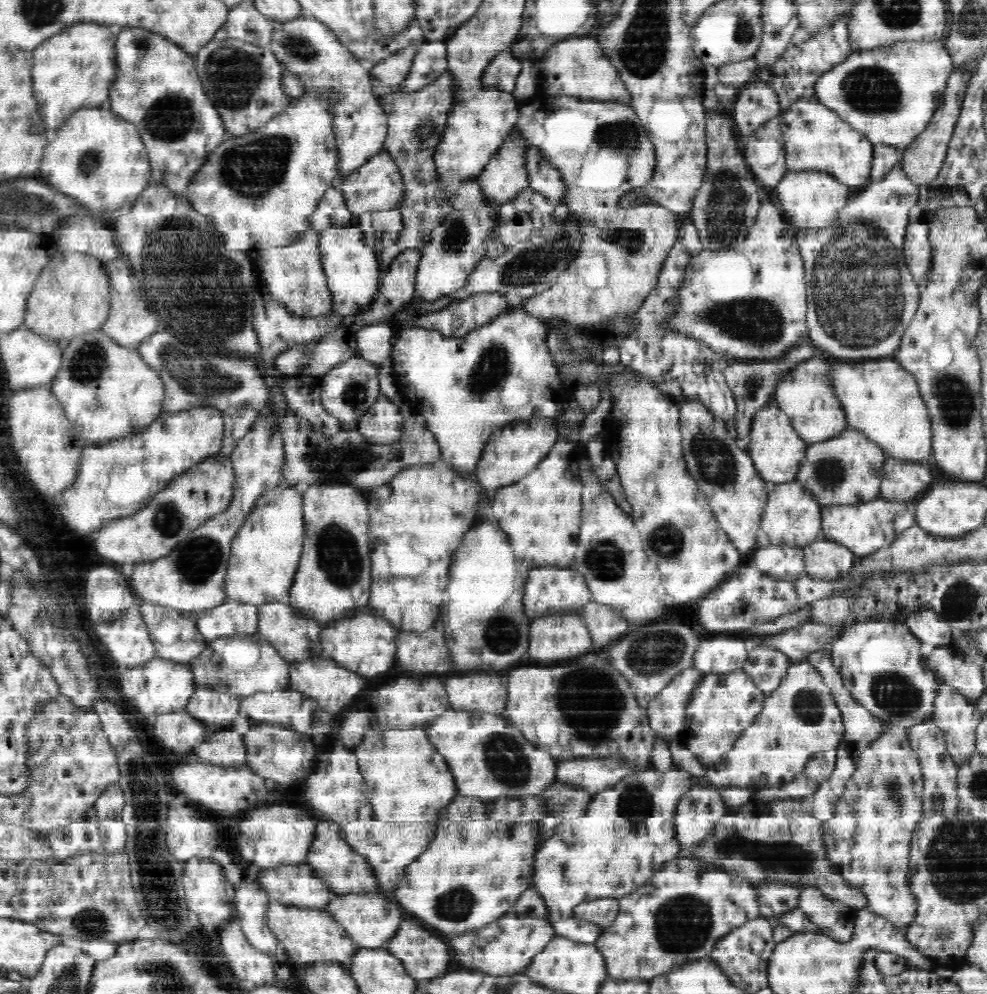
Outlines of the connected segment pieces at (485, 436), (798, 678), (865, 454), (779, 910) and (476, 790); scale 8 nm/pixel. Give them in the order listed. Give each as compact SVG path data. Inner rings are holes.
M516 307L463 337L442 336L438 331L426 329L397 330L391 350L395 385L404 402L425 418L428 430L440 447L441 459L452 470L474 475L488 440L506 426L534 417L560 417L562 402L556 398L556 391L563 383L547 345L549 331L546 322Z
M808 660L792 663L778 690L766 696L756 720L737 737L720 762L706 766L702 780L693 778L692 786L711 786L716 791L727 787L783 786L804 770L816 752L838 748L844 736L842 722L840 710L818 670Z
M848 428L841 436L808 444L806 458L795 480L814 493L822 506L870 501L880 496L881 472L887 457L883 448L867 434Z
M762 884L756 886L760 915L766 919L778 918L799 906L801 888L793 884Z
M448 709L437 716L425 727L427 737L444 757L455 774L455 780L460 780L460 796L480 796L480 801L495 801L501 797L539 796L556 783L556 760L547 750L524 738L520 729L509 722L506 717L496 713Z

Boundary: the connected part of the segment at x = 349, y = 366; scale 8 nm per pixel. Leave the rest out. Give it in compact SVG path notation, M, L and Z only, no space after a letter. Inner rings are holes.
M357 355L344 363L338 364L323 376L317 376L317 383L321 389L321 404L329 412L330 416L336 417L342 431L354 430L358 427L358 420L381 395L379 368Z

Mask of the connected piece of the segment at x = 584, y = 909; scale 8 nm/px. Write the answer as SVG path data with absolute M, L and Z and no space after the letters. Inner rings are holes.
M596 897L581 901L574 910L574 916L578 919L592 922L604 929L616 921L618 913L620 913L620 903L616 897Z

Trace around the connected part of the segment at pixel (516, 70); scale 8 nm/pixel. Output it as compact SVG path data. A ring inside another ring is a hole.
M510 50L497 53L485 66L480 82L489 90L512 94L521 71L521 61Z

